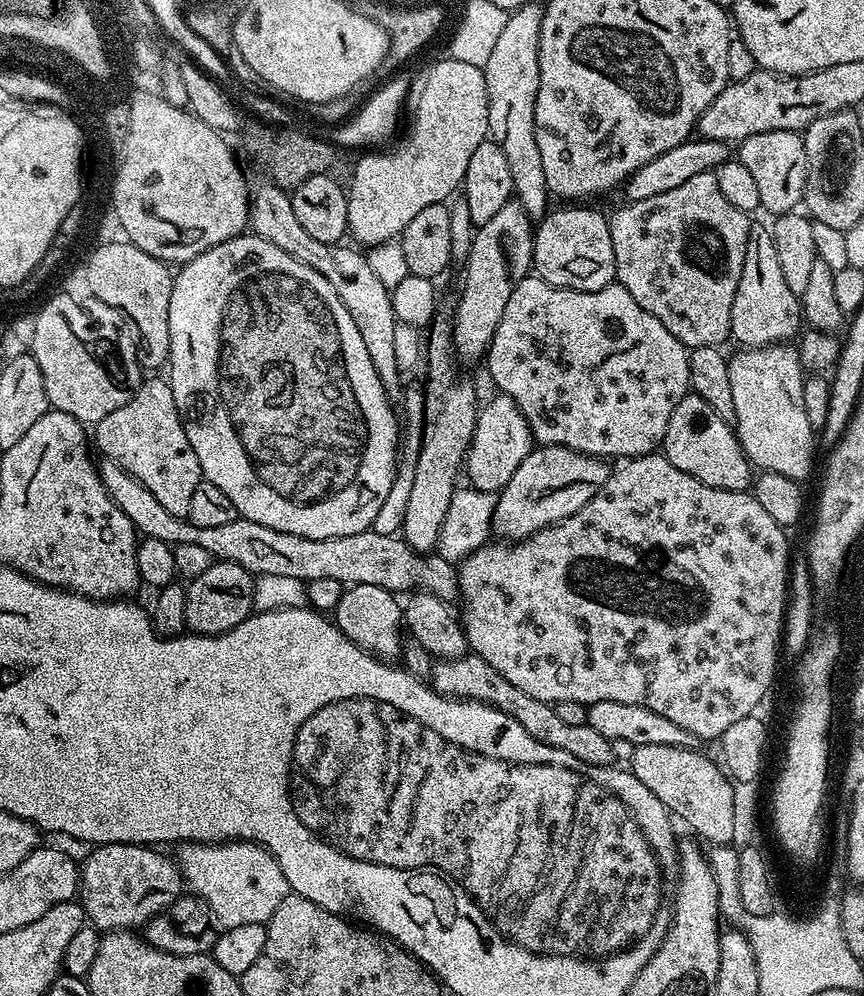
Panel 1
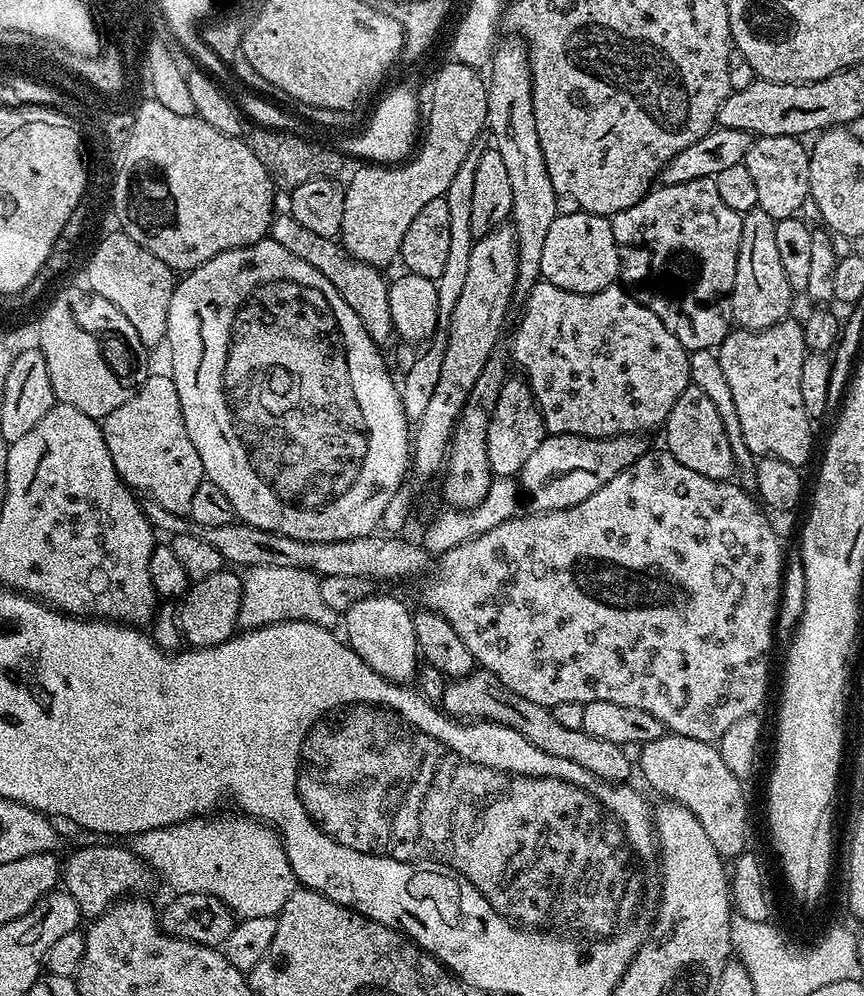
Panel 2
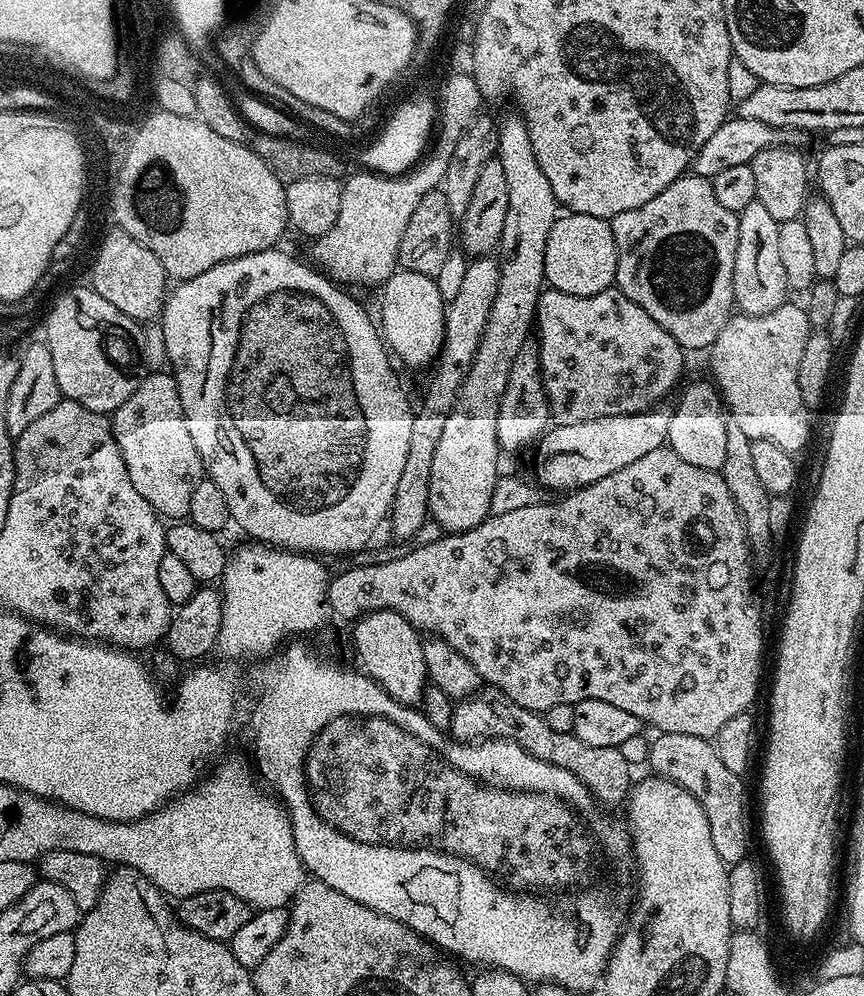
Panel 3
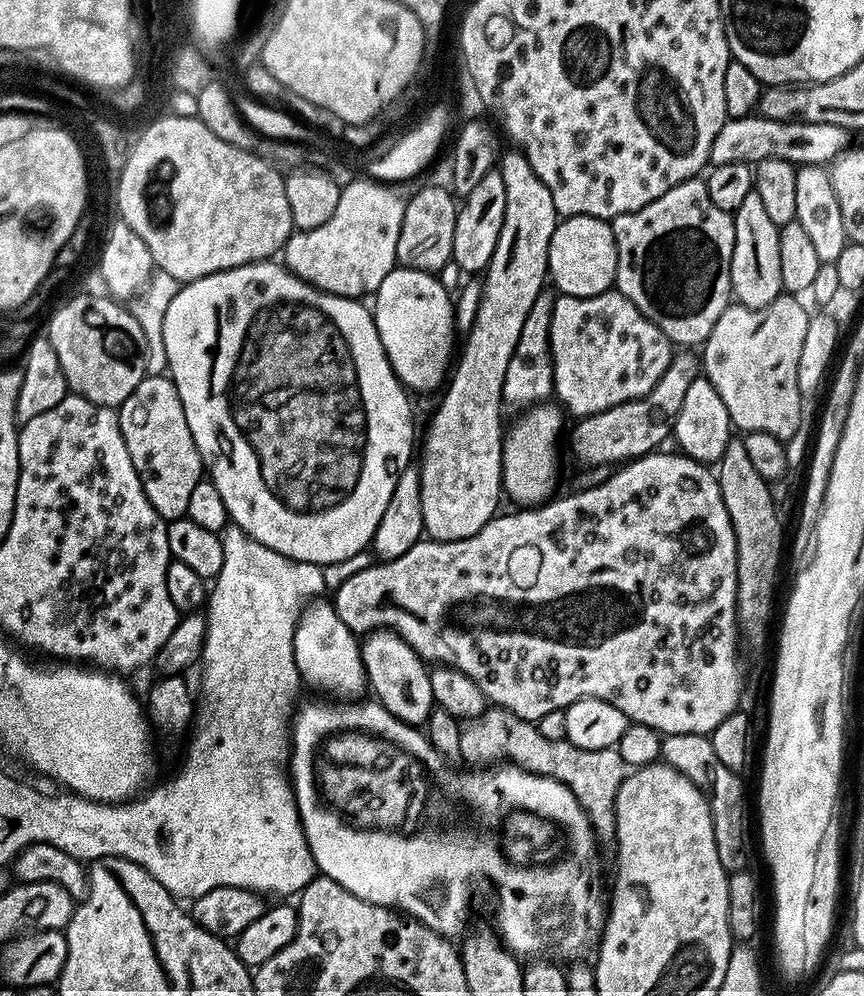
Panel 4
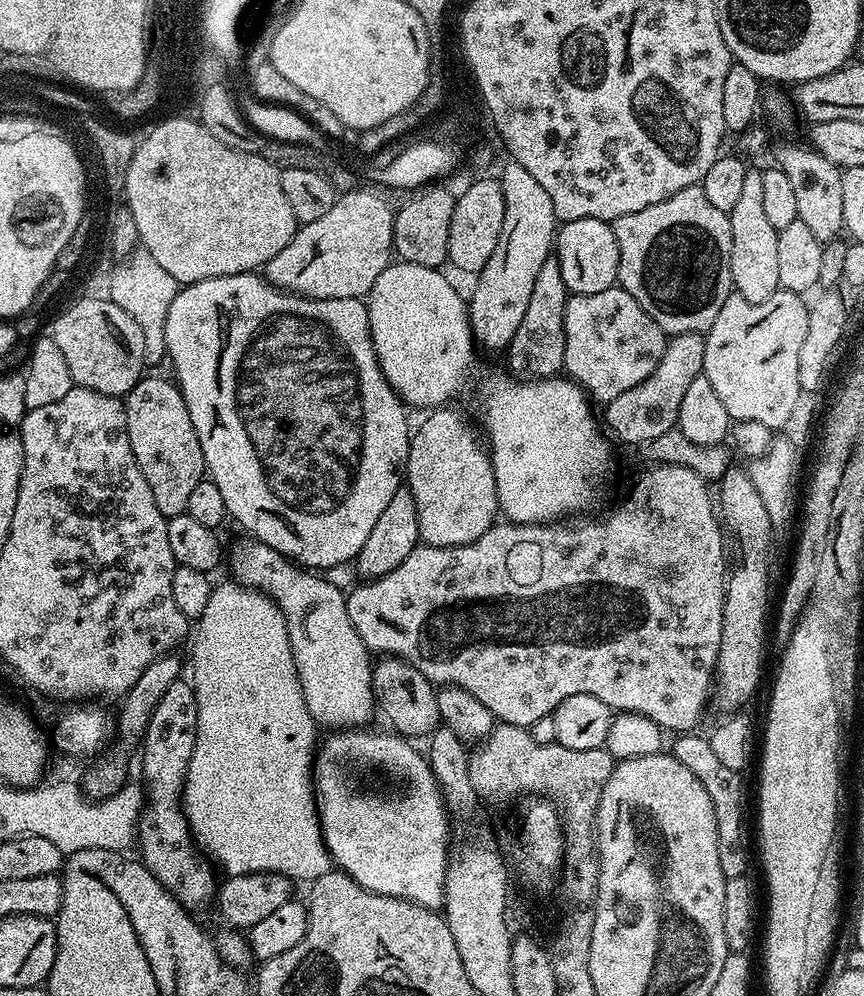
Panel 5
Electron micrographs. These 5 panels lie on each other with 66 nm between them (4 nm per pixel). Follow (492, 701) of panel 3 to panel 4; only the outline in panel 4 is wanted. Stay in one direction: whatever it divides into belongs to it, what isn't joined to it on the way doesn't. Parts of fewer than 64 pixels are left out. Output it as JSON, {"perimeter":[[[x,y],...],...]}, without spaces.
{"perimeter":[[[488,706],[480,717],[461,727],[460,760],[469,760],[472,766],[492,766],[505,760],[528,772],[537,772],[540,776],[549,776],[567,784],[574,798],[578,798],[584,807],[584,813],[592,821],[599,839],[613,839],[616,830],[616,795],[626,775],[626,765],[619,747],[582,750],[568,740],[554,742],[551,738],[545,738],[533,721],[518,718],[505,708]]]}

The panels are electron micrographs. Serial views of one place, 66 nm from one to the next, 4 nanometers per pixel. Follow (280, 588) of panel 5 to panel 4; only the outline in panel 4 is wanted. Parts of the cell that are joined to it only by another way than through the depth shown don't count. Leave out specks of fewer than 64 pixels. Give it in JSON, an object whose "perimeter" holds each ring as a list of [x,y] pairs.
{"perimeter":[[[317,598],[305,603],[304,611],[300,613],[300,620],[294,630],[294,662],[300,671],[301,681],[312,688],[317,688],[317,693],[327,694],[332,698],[360,698],[365,695],[368,676],[364,673],[364,663],[360,653],[361,641],[357,633],[342,622],[338,616],[335,603],[328,598]]]}

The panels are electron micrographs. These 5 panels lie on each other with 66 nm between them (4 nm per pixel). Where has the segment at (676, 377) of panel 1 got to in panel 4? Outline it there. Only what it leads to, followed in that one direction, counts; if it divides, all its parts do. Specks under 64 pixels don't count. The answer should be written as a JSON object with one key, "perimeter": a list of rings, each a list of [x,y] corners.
{"perimeter":[[[615,290],[594,294],[590,298],[557,295],[550,318],[550,346],[554,396],[563,411],[572,418],[593,416],[622,402],[650,394],[650,390],[658,386],[662,374],[666,374],[666,368],[670,366],[674,355],[674,345],[668,335],[654,322],[650,322],[650,318],[646,318],[646,314],[642,314],[642,310],[638,310],[630,298]]]}

